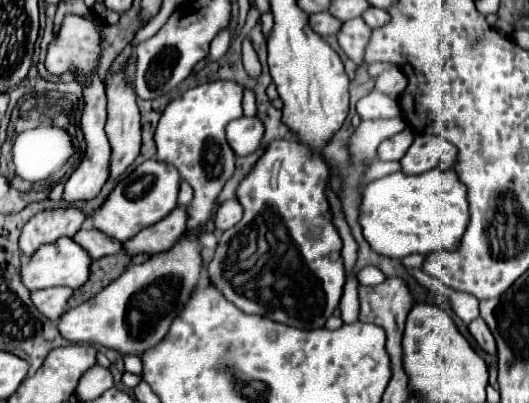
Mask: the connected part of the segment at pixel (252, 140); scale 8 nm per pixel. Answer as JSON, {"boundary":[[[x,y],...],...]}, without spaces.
{"boundary":[[[245,116],[229,122],[225,128],[227,142],[237,156],[247,156],[253,150],[257,150],[261,144],[263,132],[265,128],[259,118],[245,118]]]}

